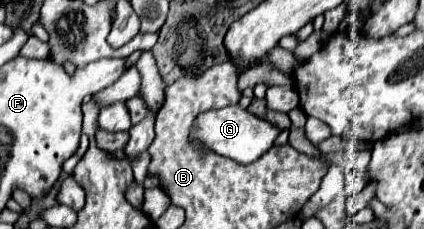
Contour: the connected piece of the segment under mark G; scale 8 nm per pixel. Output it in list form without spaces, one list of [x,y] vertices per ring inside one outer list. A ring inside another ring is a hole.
[[[231,105],[231,107],[201,113],[193,123],[189,141],[193,147],[197,147],[199,153],[213,151],[217,155],[231,157],[233,161],[245,165],[245,163],[253,163],[265,151],[269,151],[273,147],[273,141],[277,135],[279,135],[279,129],[275,125],[271,125],[269,121],[263,121],[263,119],[247,113],[247,109],[241,109],[239,105]]]

